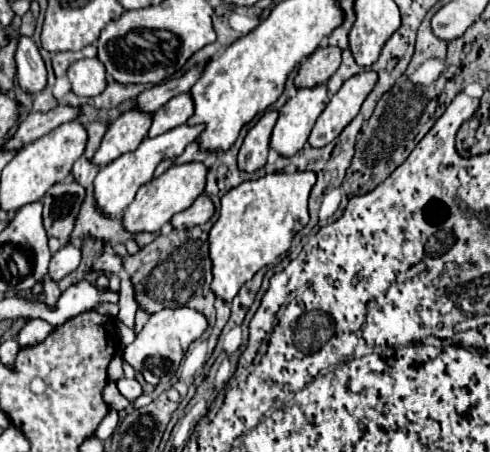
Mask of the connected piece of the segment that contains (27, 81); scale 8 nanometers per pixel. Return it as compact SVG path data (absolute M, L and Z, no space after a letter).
M20 36L16 50L16 78L24 92L36 94L46 88L46 66L32 38Z

